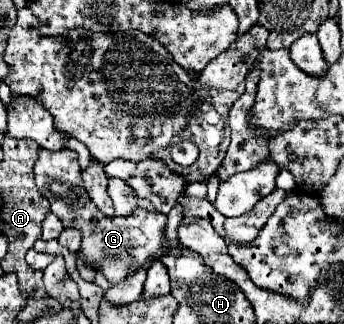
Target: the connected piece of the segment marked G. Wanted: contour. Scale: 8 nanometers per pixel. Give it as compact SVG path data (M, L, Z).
M62 148L58 152L40 150L36 166L36 186L48 198L50 210L60 218L64 226L78 228L82 232L82 258L92 270L104 272L110 284L122 282L128 274L138 270L152 252L156 252L160 246L166 244L164 252L170 252L172 248L180 248L180 242L166 242L164 240L164 224L166 216L162 212L148 212L148 210L136 210L130 218L106 218L90 198L86 198L80 166L78 166L78 154Z

